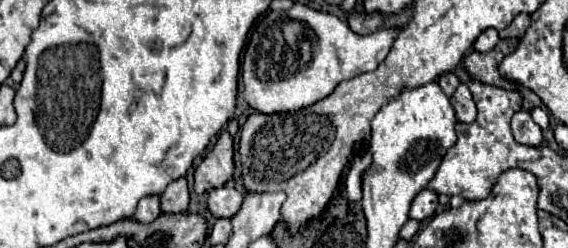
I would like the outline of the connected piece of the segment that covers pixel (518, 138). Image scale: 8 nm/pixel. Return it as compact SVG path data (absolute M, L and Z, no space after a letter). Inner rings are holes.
M519 110L511 120L511 130L513 130L515 142L519 144L537 146L541 142L541 128L531 120L529 112Z

